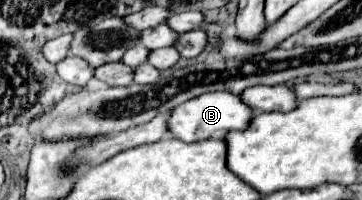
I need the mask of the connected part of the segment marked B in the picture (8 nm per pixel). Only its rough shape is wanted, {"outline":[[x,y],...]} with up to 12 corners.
{"outline":[[201,94],[171,112],[183,142],[247,130],[255,112],[235,94]]}

